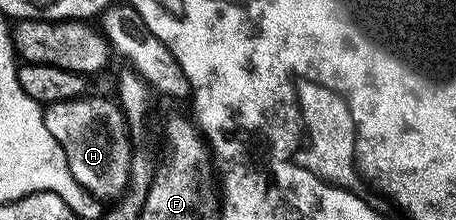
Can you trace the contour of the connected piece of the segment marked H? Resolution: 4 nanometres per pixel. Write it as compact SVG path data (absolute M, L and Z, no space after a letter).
M86 95L70 101L60 101L44 106L47 131L55 135L59 147L63 147L63 155L67 159L67 167L71 167L71 175L75 183L79 183L85 192L91 194L102 203L113 203L129 186L133 140L129 137L129 123L116 100L105 97Z

